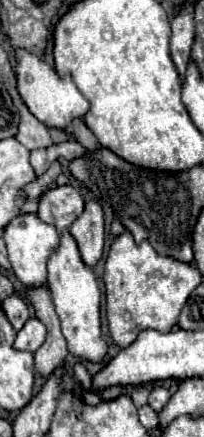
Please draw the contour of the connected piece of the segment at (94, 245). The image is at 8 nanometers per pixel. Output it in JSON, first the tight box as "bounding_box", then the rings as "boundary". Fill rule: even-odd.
{"bounding_box":[68,201,104,267],"boundary":[[[88,201],[84,213],[68,229],[78,243],[82,261],[88,267],[94,267],[102,257],[104,249],[104,215],[98,201]]]}

